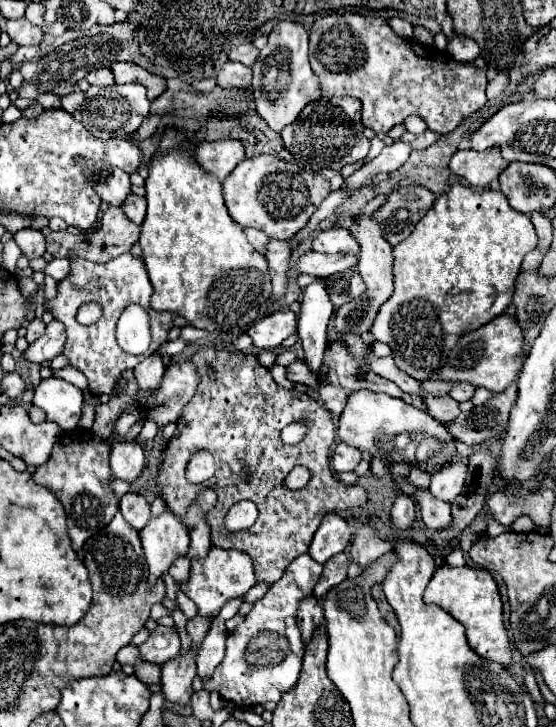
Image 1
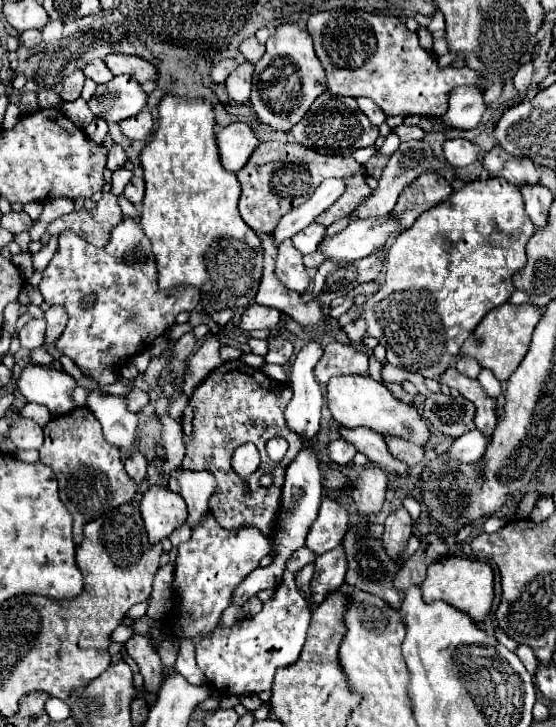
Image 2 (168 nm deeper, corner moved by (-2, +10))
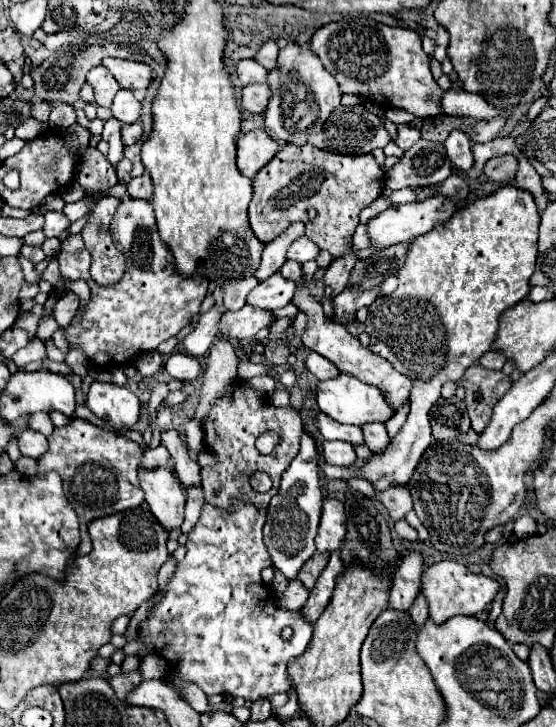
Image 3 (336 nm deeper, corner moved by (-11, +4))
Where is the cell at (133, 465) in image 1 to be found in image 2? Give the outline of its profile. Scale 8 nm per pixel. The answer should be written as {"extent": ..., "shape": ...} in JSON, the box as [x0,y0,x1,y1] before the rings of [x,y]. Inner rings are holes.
{"extent":[87,390,137,450],"shape":[[[93,390],[87,394],[87,408],[101,422],[107,442],[133,450],[137,438],[137,414],[127,410],[127,396]]]}

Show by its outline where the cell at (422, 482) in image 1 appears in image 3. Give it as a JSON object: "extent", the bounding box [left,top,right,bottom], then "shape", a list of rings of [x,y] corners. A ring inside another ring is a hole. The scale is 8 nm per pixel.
{"extent":[362,424,392,454],"shape":[[[366,424],[366,426],[362,426],[362,428],[364,428],[366,446],[368,446],[374,454],[384,452],[384,450],[388,448],[388,444],[392,442],[392,438],[388,436],[384,424]]]}

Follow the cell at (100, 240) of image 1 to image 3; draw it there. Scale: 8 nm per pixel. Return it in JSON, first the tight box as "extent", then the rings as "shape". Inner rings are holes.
{"extent":[82,196,124,284],"shape":[[[114,196],[102,198],[88,216],[86,226],[82,228],[84,244],[92,254],[90,274],[100,284],[118,282],[120,276],[124,274],[124,256],[116,250],[110,236],[110,222],[118,206],[120,206],[118,198]]]}

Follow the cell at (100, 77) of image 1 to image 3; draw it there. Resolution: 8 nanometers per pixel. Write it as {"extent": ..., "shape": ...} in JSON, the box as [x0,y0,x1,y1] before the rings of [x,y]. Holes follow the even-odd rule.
{"extent":[86,64,120,108],"shape":[[[100,64],[100,66],[96,66],[96,68],[92,68],[92,70],[88,72],[86,82],[92,84],[92,88],[94,88],[94,94],[96,94],[94,102],[96,102],[98,106],[110,108],[114,94],[120,90],[120,86],[116,84],[116,78]]]}

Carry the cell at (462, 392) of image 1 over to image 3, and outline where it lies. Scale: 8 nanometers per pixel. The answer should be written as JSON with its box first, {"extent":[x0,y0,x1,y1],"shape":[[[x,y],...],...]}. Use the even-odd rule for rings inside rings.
{"extent":[478,350,506,370],"shape":[[[490,350],[478,360],[478,364],[482,368],[488,368],[488,370],[502,370],[504,362],[506,362],[506,356],[502,352],[498,352],[498,350]]]}

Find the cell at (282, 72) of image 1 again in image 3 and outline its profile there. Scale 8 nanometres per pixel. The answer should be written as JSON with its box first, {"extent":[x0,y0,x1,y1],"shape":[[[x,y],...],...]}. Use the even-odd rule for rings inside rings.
{"extent":[266,44,340,146],"shape":[[[288,44],[278,52],[278,66],[268,72],[268,86],[272,98],[266,106],[266,128],[278,140],[302,146],[310,134],[320,132],[330,112],[340,106],[340,90],[334,76],[320,64],[312,50],[302,50],[298,44]]]}

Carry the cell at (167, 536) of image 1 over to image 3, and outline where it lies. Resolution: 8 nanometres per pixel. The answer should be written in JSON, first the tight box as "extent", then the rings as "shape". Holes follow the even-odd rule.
{"extent":[138,466,186,532],"shape":[[[160,466],[150,472],[138,472],[138,478],[146,494],[146,502],[162,528],[166,528],[166,532],[180,528],[184,522],[186,496],[172,470],[168,466]]]}

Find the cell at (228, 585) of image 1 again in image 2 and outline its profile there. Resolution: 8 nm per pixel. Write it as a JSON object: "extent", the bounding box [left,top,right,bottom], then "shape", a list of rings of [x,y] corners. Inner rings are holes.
{"extent":[163,514,317,696],"shape":[[[207,514],[199,522],[199,526],[193,528],[193,534],[191,534],[189,542],[183,542],[179,546],[179,554],[177,554],[177,560],[175,560],[175,572],[173,572],[173,592],[177,596],[177,604],[173,606],[169,616],[163,618],[163,624],[165,624],[165,630],[167,630],[169,636],[187,638],[187,640],[199,638],[195,642],[197,666],[203,670],[207,682],[211,682],[219,694],[241,696],[241,694],[259,694],[263,690],[271,690],[275,672],[283,666],[293,664],[299,658],[299,652],[303,648],[305,634],[307,634],[309,620],[311,620],[311,610],[309,610],[309,604],[307,604],[305,596],[295,586],[295,574],[297,574],[297,570],[301,570],[303,564],[313,562],[317,558],[307,548],[297,550],[291,556],[291,562],[287,564],[287,570],[283,574],[283,582],[275,590],[275,596],[269,602],[263,604],[259,614],[244,618],[231,628],[221,626],[221,614],[231,604],[237,584],[241,584],[243,578],[249,572],[253,572],[259,566],[259,560],[263,556],[267,556],[269,552],[271,552],[271,542],[257,528],[241,526],[239,530],[225,530],[215,522],[215,518],[211,514]]]}

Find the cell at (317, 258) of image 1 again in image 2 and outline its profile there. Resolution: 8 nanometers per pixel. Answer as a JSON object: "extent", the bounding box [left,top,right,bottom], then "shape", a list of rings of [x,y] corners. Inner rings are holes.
{"extent":[321,214,399,262],"shape":[[[393,214],[375,218],[357,218],[337,236],[321,244],[321,252],[337,262],[359,260],[373,254],[399,234],[399,222]]]}

